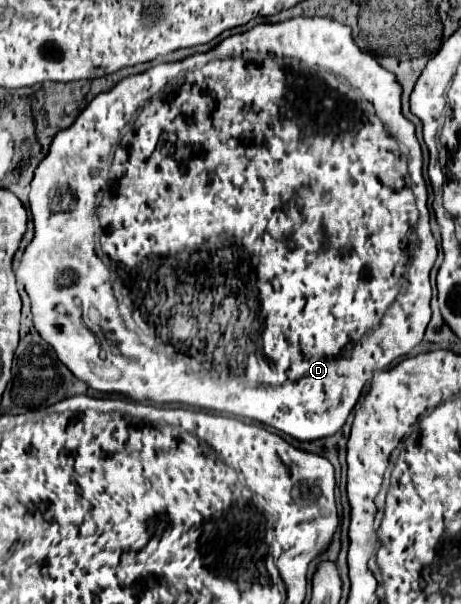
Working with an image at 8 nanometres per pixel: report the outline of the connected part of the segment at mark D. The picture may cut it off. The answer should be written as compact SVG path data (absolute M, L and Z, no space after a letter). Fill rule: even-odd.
M292 17L292 19L288 19L288 21L282 21L282 23L260 23L260 25L256 25L256 27L252 27L252 29L250 29L250 31L246 31L246 33L240 33L240 35L232 35L232 37L228 37L228 39L224 39L224 41L222 41L222 43L220 43L220 45L218 45L218 47L214 47L214 49L212 49L212 51L208 51L208 53L196 53L196 55L190 55L190 57L186 57L186 59L182 59L182 61L174 61L174 63L162 63L162 65L156 65L156 67L152 67L152 69L148 69L148 71L144 71L144 73L138 73L138 75L130 75L130 77L126 77L126 79L122 79L122 81L118 81L118 83L116 83L116 85L114 85L114 87L112 87L112 89L110 89L110 91L106 91L106 93L100 93L100 95L96 95L96 97L94 97L94 99L92 99L92 101L90 101L90 103L88 103L88 105L86 105L86 109L84 109L84 111L80 111L80 115L78 115L78 117L76 117L76 121L74 121L74 123L72 123L72 125L70 125L70 127L66 127L66 129L62 129L62 131L58 131L58 133L56 133L56 135L54 135L54 139L52 139L52 145L50 145L50 149L48 149L48 153L46 153L46 157L44 157L44 159L42 159L42 161L40 161L40 163L38 163L38 167L36 167L36 171L34 171L34 179L32 179L32 183L30 183L30 195L28 195L28 199L30 199L30 213L32 213L32 223L34 223L34 237L32 237L32 241L30 241L30 243L28 243L28 245L26 245L26 249L24 249L24 253L22 253L22 259L20 259L20 261L18 261L18 267L16 267L16 277L18 277L18 279L20 279L20 281L22 281L22 283L24 283L24 289L26 289L26 293L28 293L28 297L30 297L30 303L32 303L32 323L34 323L34 327L36 327L36 331L38 331L38 333L40 333L40 335L42 335L42 339L44 339L44 341L46 341L46 343L50 343L50 345L52 345L52 347L54 347L54 351L56 351L56 355L58 355L58 359L60 359L60 361L62 361L62 363L64 363L64 365L66 365L66 367L68 367L68 369L70 369L70 371L72 371L72 373L74 373L74 377L76 377L76 379L80 379L80 381L84 381L84 383L86 383L86 385L90 385L90 387L92 387L92 389L98 389L98 391L104 391L104 393L120 393L120 395L126 395L126 397L130 397L130 399L134 399L134 401L148 401L148 402L151 402L151 403L153 403L153 404L155 404L155 405L165 405L165 404L168 404L168 403L180 403L180 404L182 404L182 405L183 405L183 406L187 406L187 405L190 405L190 407L196 407L196 409L208 409L208 411L218 411L218 413L230 413L230 415L236 415L236 417L246 417L246 419L254 419L254 421L260 421L260 423L264 423L264 425L268 425L268 427L274 427L274 429L278 429L278 431L282 431L282 433L286 433L286 435L290 435L290 437L294 437L294 439L298 439L298 441L314 441L314 439L322 439L322 437L330 437L330 435L334 435L334 433L336 433L336 431L340 431L340 427L342 427L342 425L344 425L344 421L346 421L346 417L348 417L348 415L350 415L350 411L352 411L352 407L354 407L354 405L356 405L356 401L358 401L358 397L360 397L360 391L362 391L362 387L364 387L364 385L366 385L366 383L368 383L368 381L370 381L370 379L372 379L372 375L374 375L374 371L378 371L378 369L386 369L386 367L388 367L388 365L390 365L390 363L392 363L392 361L394 361L394 359L398 359L398 357L404 357L404 355L408 355L408 353L410 353L410 351L412 351L412 349L414 349L414 347L416 347L416 345L418 345L418 343L420 343L420 341L422 341L422 337L424 337L424 329L426 329L426 325L428 325L428 321L430 321L430 320L431 320L431 317L432 317L432 309L431 309L431 299L432 299L432 286L431 286L431 283L430 283L430 272L431 272L431 270L432 270L432 265L434 265L434 259L436 259L436 255L438 255L438 247L436 247L436 245L438 245L438 243L436 243L436 239L434 239L434 235L432 235L432 229L430 229L430 211L428 211L428 207L426 207L426 201L428 201L428 187L426 187L426 181L424 181L424 177L422 177L422 150L421 150L421 146L420 146L420 143L418 143L418 139L417 139L417 137L416 137L416 129L415 129L415 126L414 126L414 123L412 123L412 121L409 121L409 120L408 120L408 119L406 119L406 117L404 117L404 115L403 115L403 114L402 114L402 109L401 109L401 97L402 97L402 85L400 85L400 81L398 81L398 79L396 79L396 75L394 75L394 73L392 73L392 71L388 71L388 69L384 69L384 67L382 67L382 65L380 65L380 63L378 63L378 61L376 61L376 57L374 57L374 55L370 55L370 53L366 53L366 51L362 51L362 49L360 49L360 47L358 47L358 45L356 45L356 41L354 41L354 37L352 37L352 29L350 29L350 27L348 27L348 25L346 25L346 23L340 23L340 21L334 21L334 19L332 19L332 17ZM120 131L122 131L122 149L114 149L114 153L112 153L112 147L114 147L114 143L116 143L116 141L118 141L118 139L120 139ZM410 177L412 177L412 183L414 183L414 197L416 197L416 205L418 205L418 209L416 209L416 207L414 207L414 197L412 197L412 193L410 193L410 191L408 191L408 189L410 189ZM398 193L404 193L404 197L402 197L402 199L394 199L394 197L396 197L396 195L398 195ZM114 275L118 275L118 281L120 281L120 289L118 289L118 287L116 287L116 291L120 291L120 299L124 299L124 303L126 303L126 307L128 307L128 309L130 309L130 313L132 313L132 321L134 321L134 323L136 323L136 327L132 327L132 329L126 329L126 325L124 325L124 321L122 321L122 317L120 317L120 307L118 307L118 299L116 299L116 293L114 293ZM82 307L94 307L94 309L96 309L96 311L98 311L98 313L100 313L100 329L102 329L102 331L104 331L104 333L106 333L106 337L104 337L104 341L102 341L102 343L104 343L104 345L102 345L102 343L100 343L100 341L98 341L98 339L96 339L96 335L94 335L94 333L92 333L92 331L90 331L90 329L88 329L88 327L86 327L86 323L84 323L84 319L82 319Z

